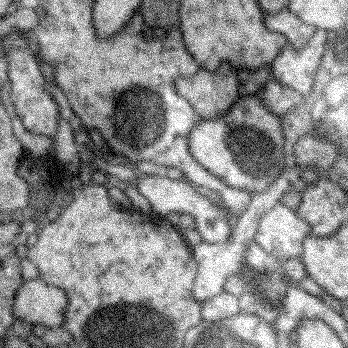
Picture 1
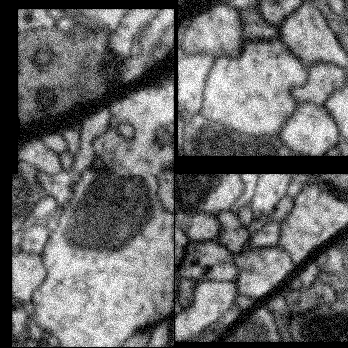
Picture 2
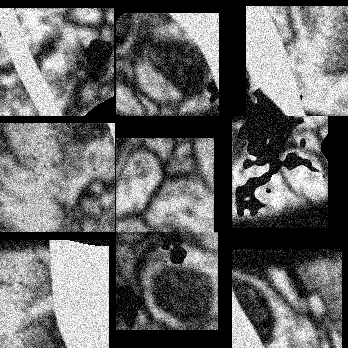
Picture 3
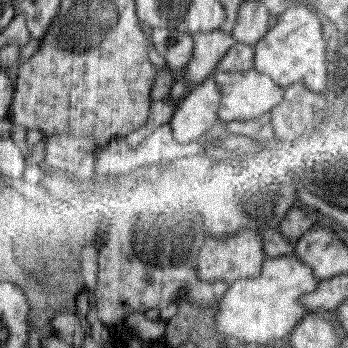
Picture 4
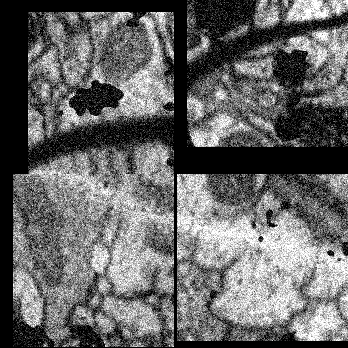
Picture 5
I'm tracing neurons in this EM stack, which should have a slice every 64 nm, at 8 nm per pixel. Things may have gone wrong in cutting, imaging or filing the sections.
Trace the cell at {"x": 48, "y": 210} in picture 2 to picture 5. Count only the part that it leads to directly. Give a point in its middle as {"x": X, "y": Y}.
{"x": 47, "y": 66}

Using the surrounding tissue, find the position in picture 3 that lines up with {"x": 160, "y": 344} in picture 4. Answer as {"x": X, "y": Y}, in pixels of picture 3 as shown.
{"x": 108, "y": 221}

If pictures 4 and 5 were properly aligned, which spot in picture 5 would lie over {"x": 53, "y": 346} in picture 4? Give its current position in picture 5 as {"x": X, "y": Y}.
{"x": 66, "y": 339}

